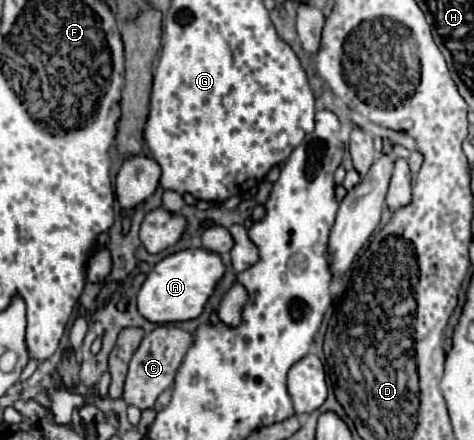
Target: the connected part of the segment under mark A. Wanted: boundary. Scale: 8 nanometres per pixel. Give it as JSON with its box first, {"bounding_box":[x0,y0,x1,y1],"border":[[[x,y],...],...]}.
{"bounding_box":[138,247,226,323],"border":[[[200,247],[200,249],[184,249],[178,253],[172,253],[168,257],[164,257],[146,277],[142,289],[138,291],[138,311],[152,323],[180,323],[180,321],[190,321],[202,315],[206,301],[210,299],[210,295],[214,293],[218,281],[224,277],[226,273],[226,265],[222,261],[222,257],[218,253],[210,253],[208,249]]]}

